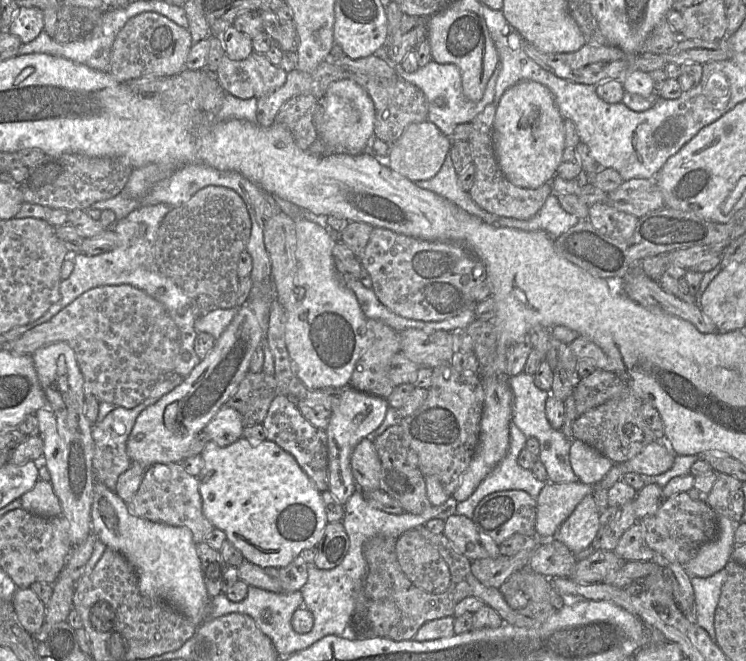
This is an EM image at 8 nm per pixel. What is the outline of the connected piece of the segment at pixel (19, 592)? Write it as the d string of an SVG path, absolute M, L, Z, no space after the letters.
M29 587L17 588L12 597L12 604L21 626L30 635L35 635L45 623L46 605Z

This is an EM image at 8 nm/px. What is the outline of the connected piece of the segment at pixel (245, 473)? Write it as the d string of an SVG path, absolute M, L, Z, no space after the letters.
M240 437L226 447L209 440L201 456L204 465L197 479L202 512L215 528L225 532L227 540L242 553L245 560L263 568L281 568L303 550L316 547L328 523L323 499L291 454L267 439L251 442Z

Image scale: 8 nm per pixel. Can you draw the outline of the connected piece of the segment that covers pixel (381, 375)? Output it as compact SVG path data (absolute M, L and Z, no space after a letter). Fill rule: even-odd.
M367 319L364 352L353 370L349 387L387 399L394 387L389 378L390 361L400 351L398 332L385 323Z

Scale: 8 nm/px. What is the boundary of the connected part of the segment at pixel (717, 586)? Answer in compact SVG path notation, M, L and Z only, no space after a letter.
M723 568L709 577L695 576L690 578L696 607L695 622L708 632L714 642L716 642L715 611L726 577L727 571Z

